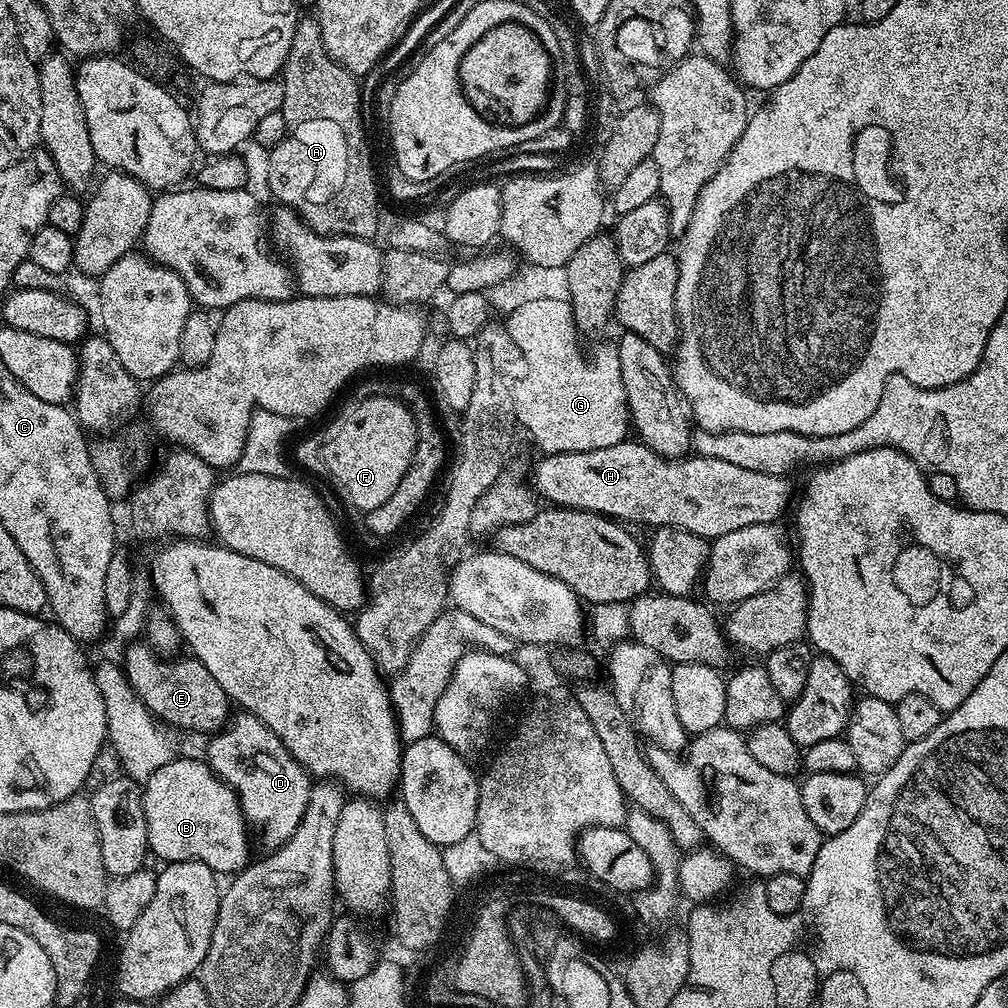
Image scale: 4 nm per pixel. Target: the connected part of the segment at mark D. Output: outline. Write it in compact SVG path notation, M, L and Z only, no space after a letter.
M240 710L237 713L237 716L235 713L228 723L209 739L212 741L208 744L206 762L219 780L234 789L244 819L255 831L256 828L260 831L260 840L265 844L265 849L275 850L291 838L294 830L298 830L302 814L308 805L313 781L309 772L290 754L290 750L286 750L286 746L280 741L278 734L274 734L274 730L270 730L251 712Z

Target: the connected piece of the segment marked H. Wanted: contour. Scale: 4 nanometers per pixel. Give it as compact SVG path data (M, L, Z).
M627 438L620 444L607 446L605 449L545 455L541 460L536 468L534 488L540 496L542 494L548 499L545 501L549 505L598 512L601 516L611 516L617 522L633 520L636 524L681 528L705 538L717 538L758 523L775 524L781 519L779 516L787 510L788 503L789 508L793 503L792 484L788 476L742 470L742 466L722 462L722 458L706 458L695 454L683 458L665 458L636 438Z

